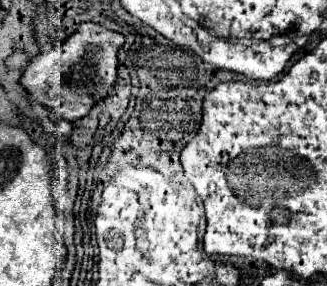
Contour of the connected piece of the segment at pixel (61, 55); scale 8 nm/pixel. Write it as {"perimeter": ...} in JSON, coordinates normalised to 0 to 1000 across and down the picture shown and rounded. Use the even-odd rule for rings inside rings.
{"perimeter":[[[260,73],[242,101],[205,129],[199,143],[174,150],[156,178],[119,185],[64,262],[64,297],[89,318],[95,346],[156,381],[174,416],[235,423],[260,409],[284,367],[315,353],[358,290],[358,178],[376,164],[382,122],[339,108],[315,87]]]}

